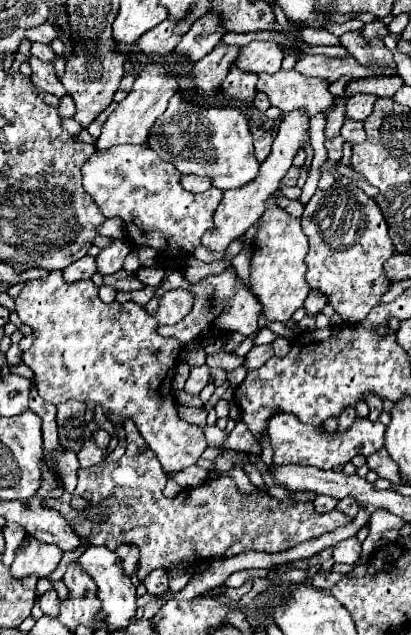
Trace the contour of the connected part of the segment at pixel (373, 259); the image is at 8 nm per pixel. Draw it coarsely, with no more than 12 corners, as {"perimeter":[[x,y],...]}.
{"perimeter":[[355,186],[303,212],[307,282],[345,324],[389,290],[393,244]]}

